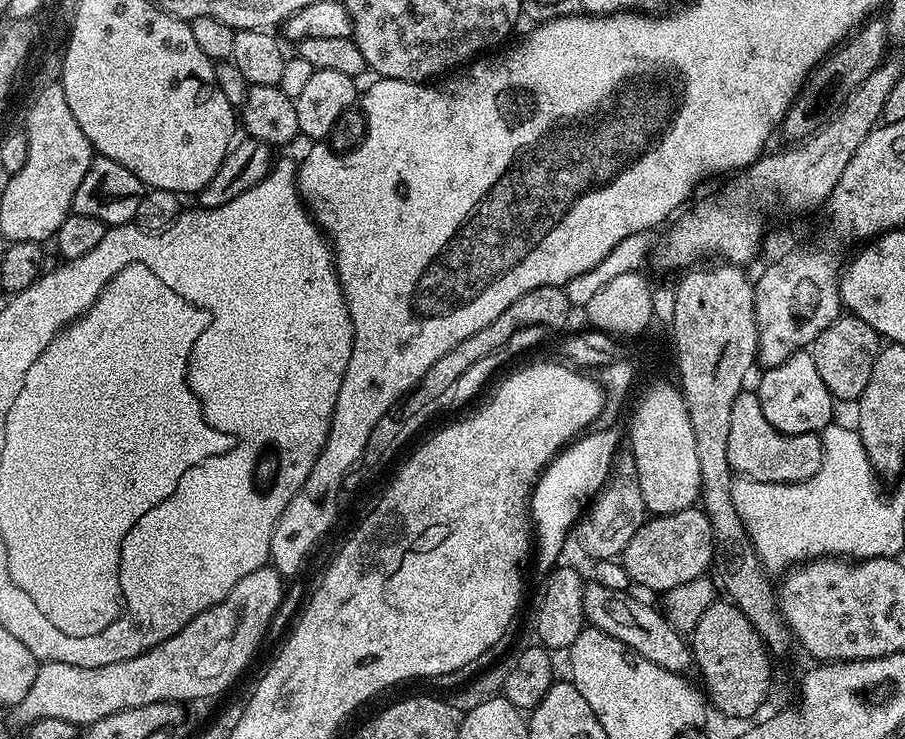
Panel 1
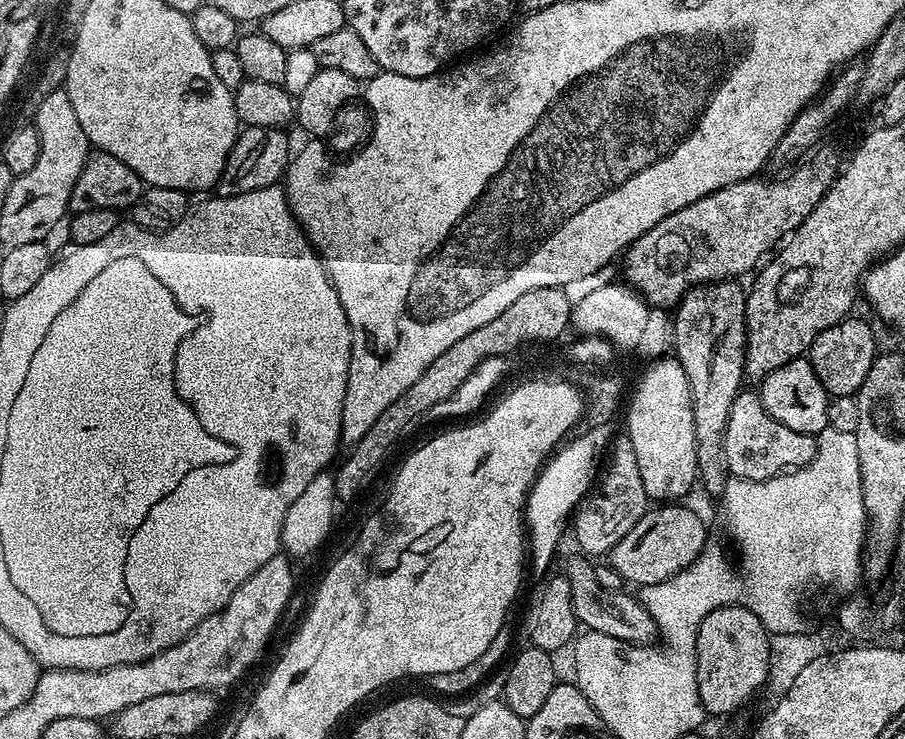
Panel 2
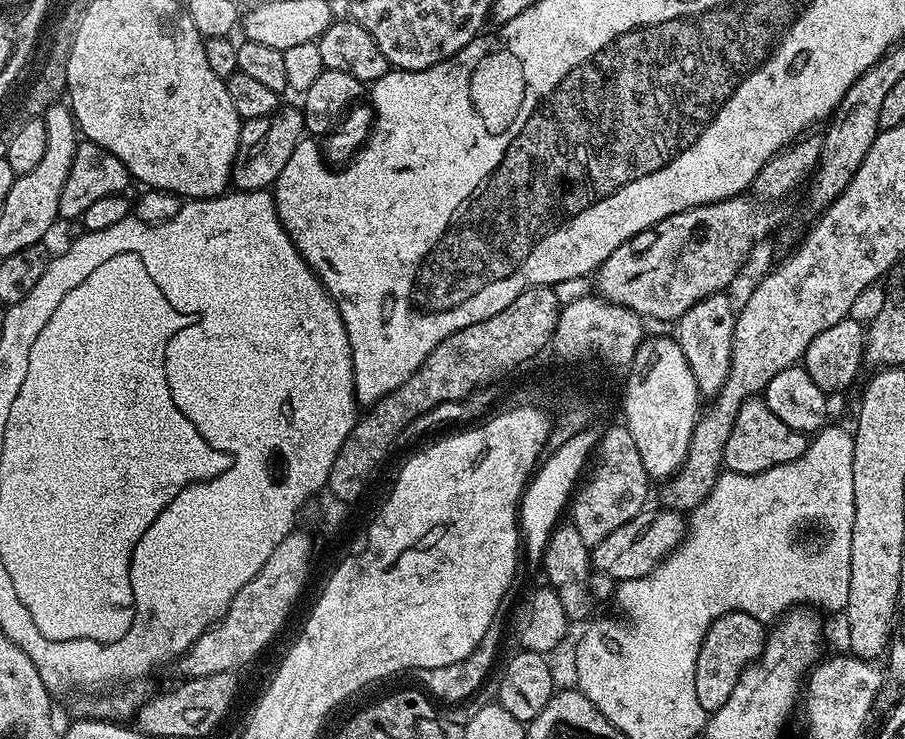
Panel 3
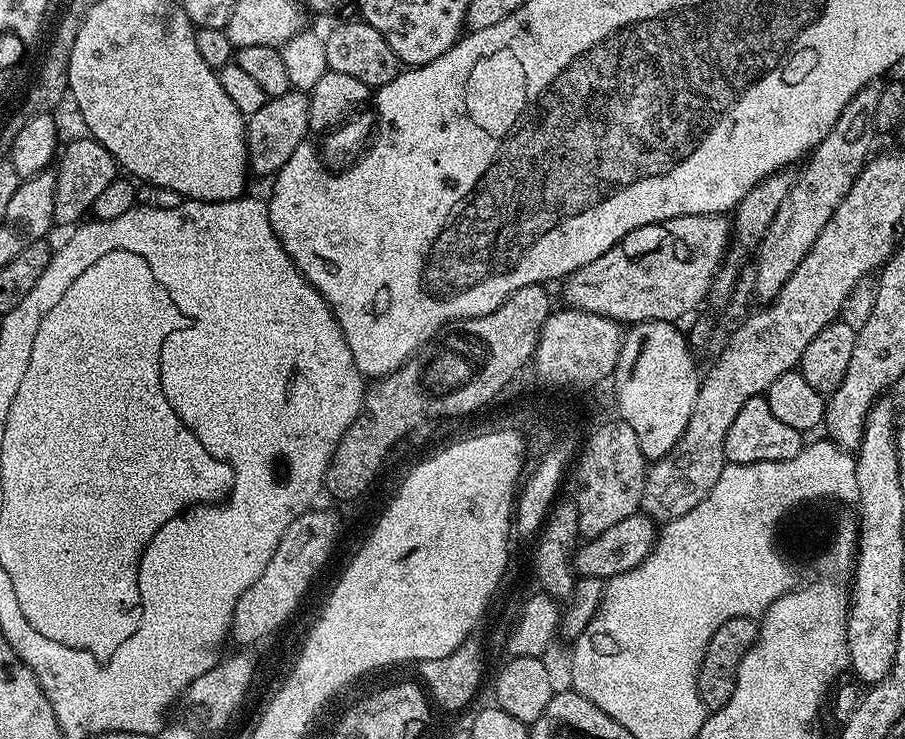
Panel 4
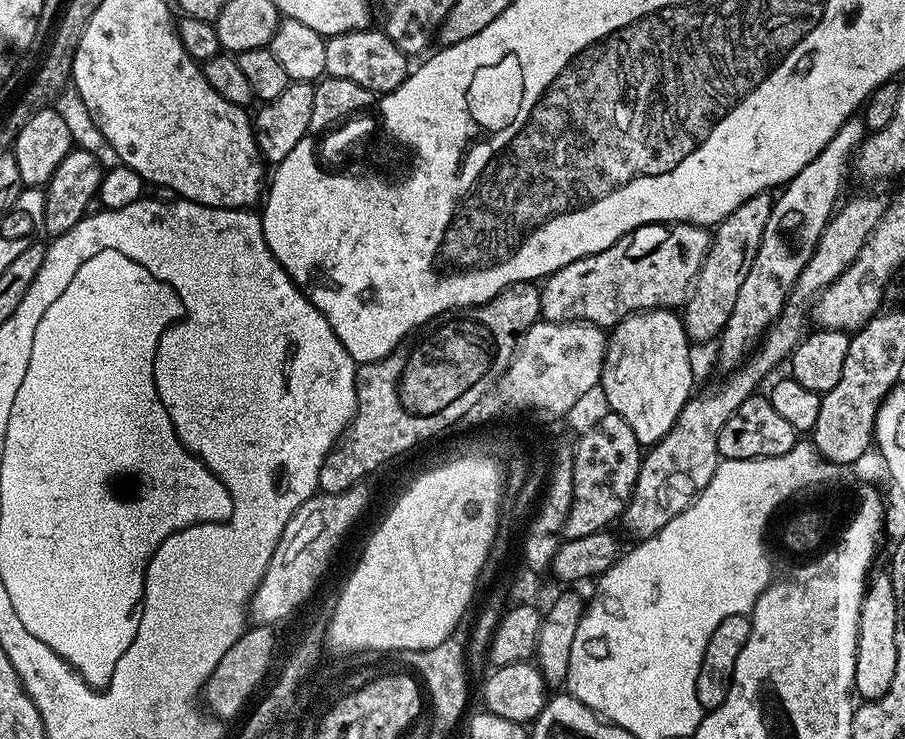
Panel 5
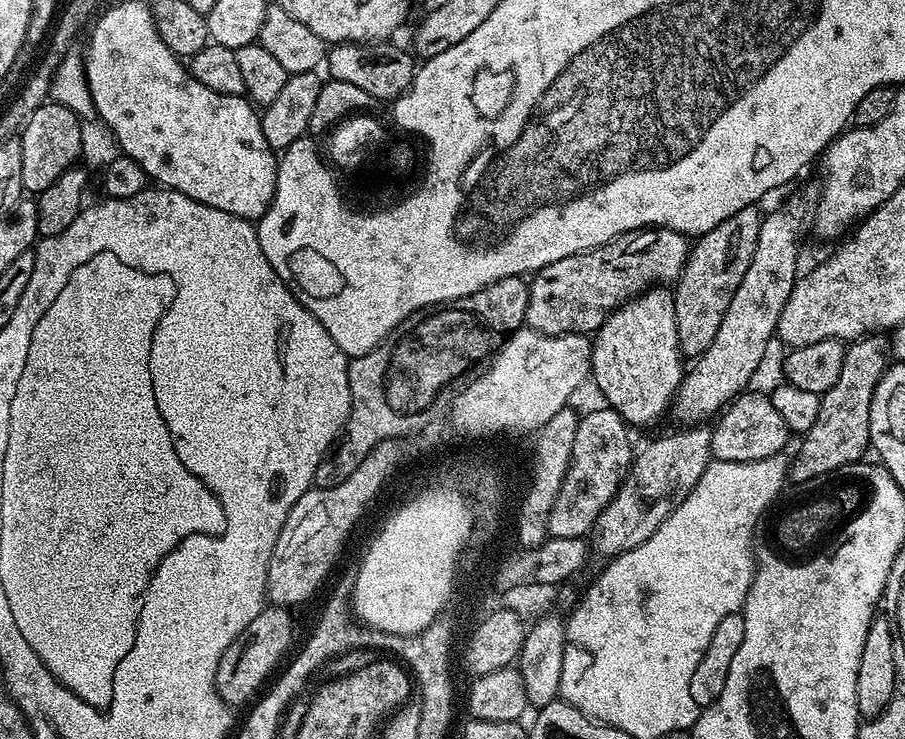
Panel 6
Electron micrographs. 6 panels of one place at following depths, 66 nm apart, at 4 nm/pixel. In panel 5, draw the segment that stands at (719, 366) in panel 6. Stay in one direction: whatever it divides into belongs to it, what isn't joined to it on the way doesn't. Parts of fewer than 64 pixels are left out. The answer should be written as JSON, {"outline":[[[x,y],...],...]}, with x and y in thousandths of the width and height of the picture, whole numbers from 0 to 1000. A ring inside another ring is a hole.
{"outline":[[[947,154],[930,165],[930,176],[926,176],[926,181],[913,192],[904,214],[899,214],[895,225],[886,225],[886,230],[882,230],[882,235],[865,250],[861,261],[863,265],[854,269],[851,295],[846,295],[846,311],[842,311],[842,327],[833,344],[833,355],[829,355],[829,371],[824,371],[824,382],[820,382],[820,392],[815,392],[815,405],[811,407],[811,419],[807,419],[807,430],[793,456],[796,493],[800,501],[814,497],[866,421],[872,395],[895,355],[910,307],[926,280],[928,258],[933,254],[933,237],[939,233],[944,207],[956,183],[954,156]]]}

